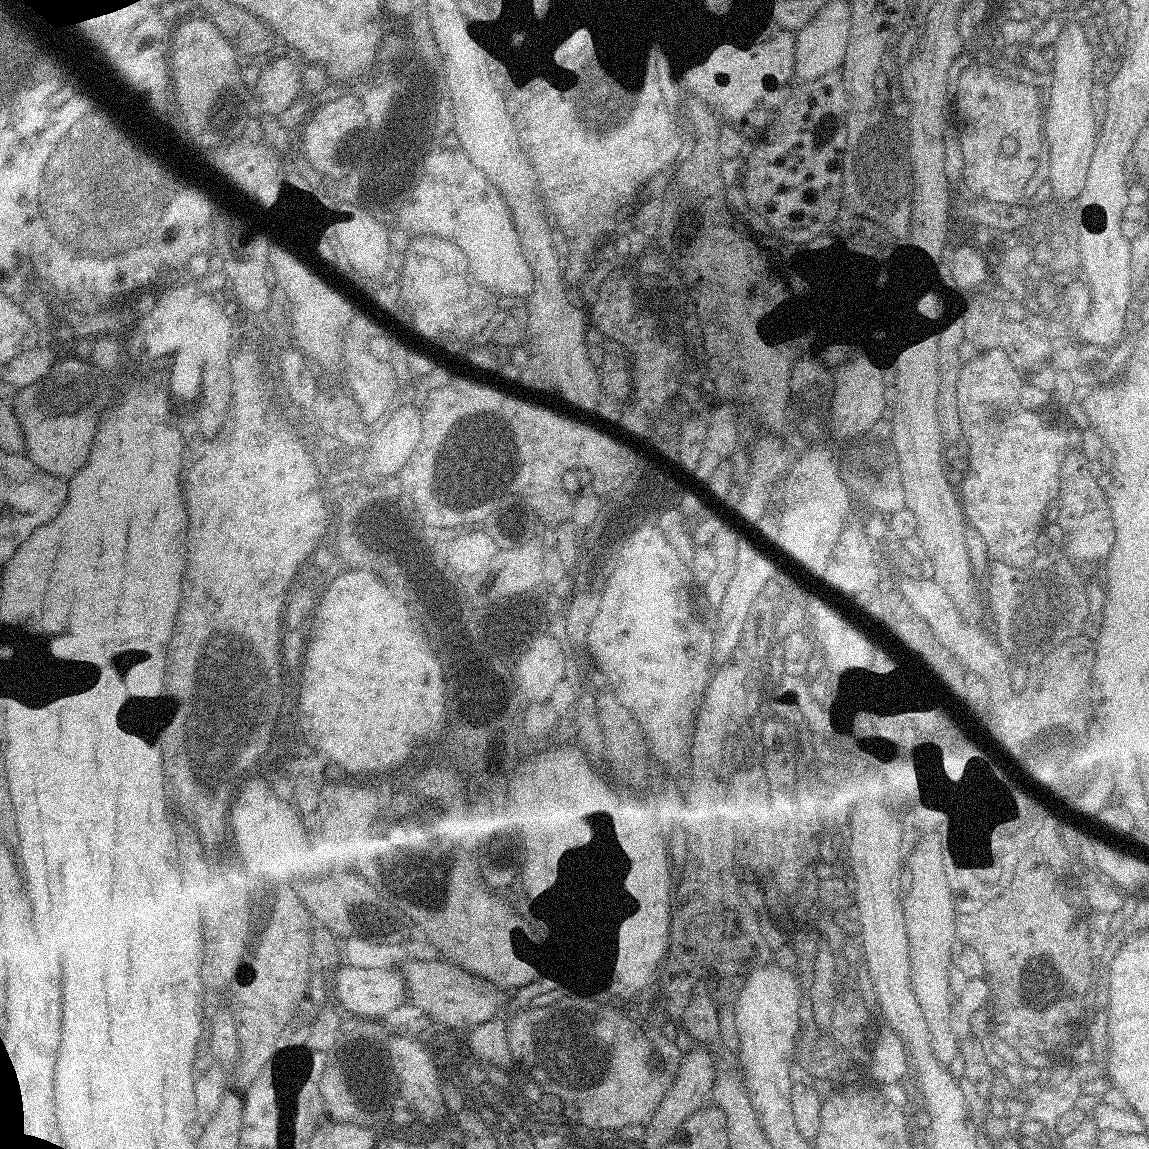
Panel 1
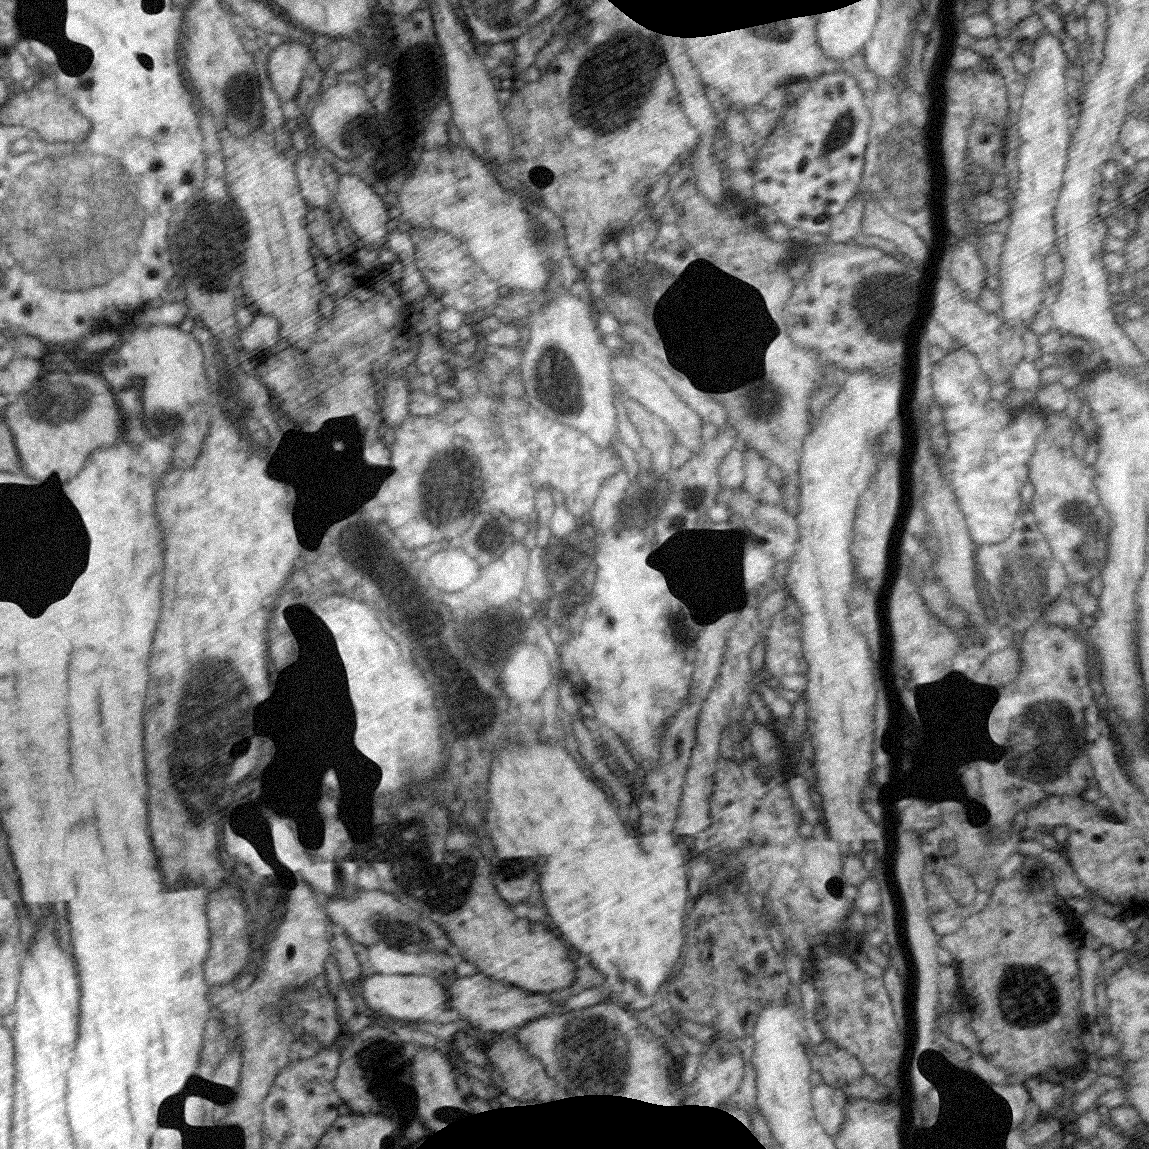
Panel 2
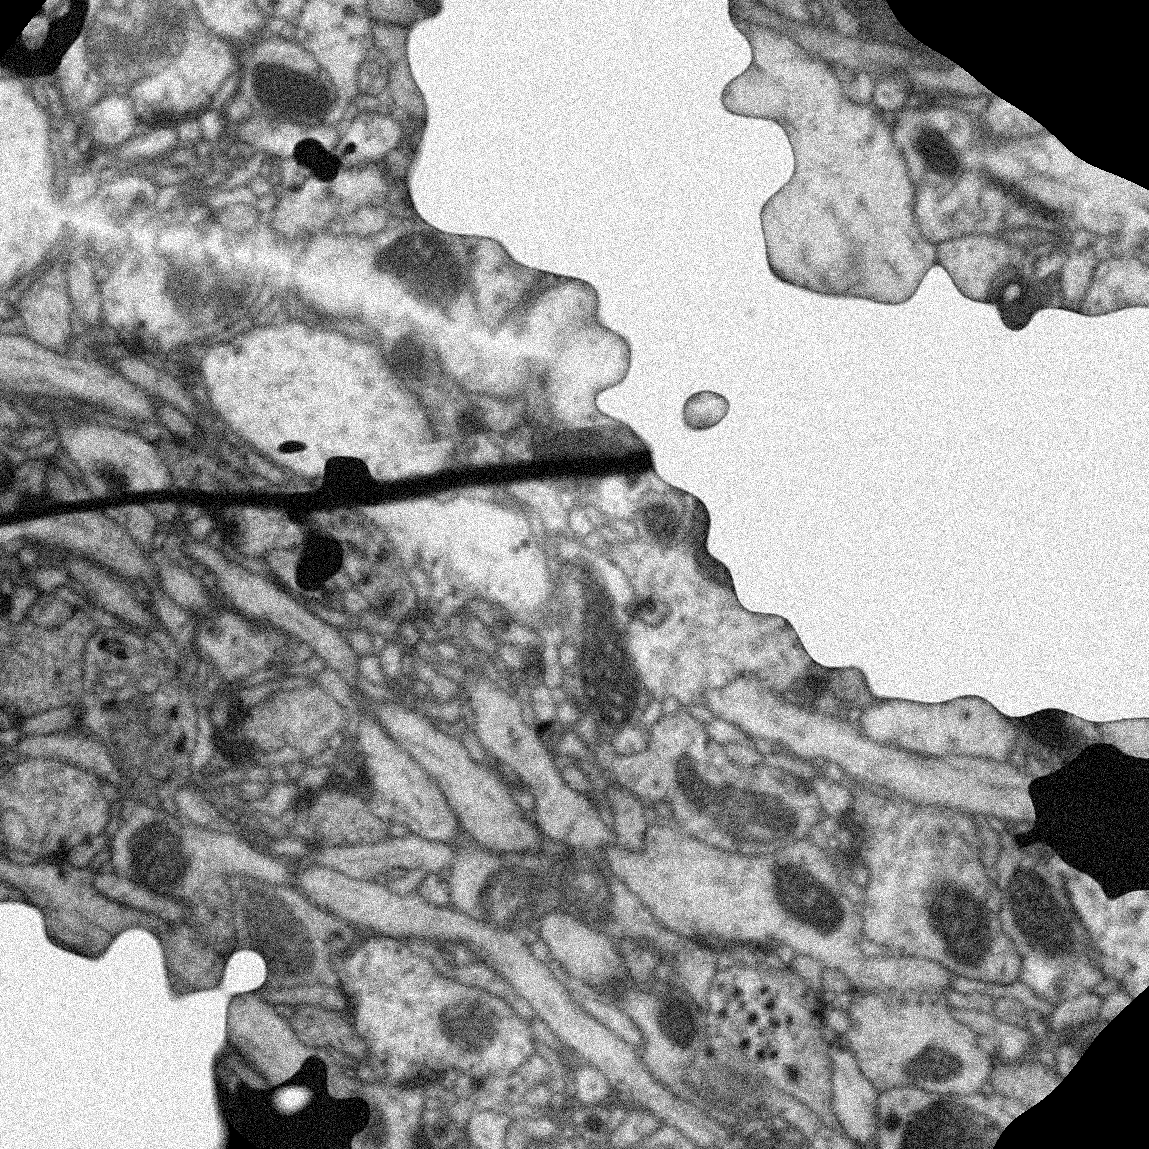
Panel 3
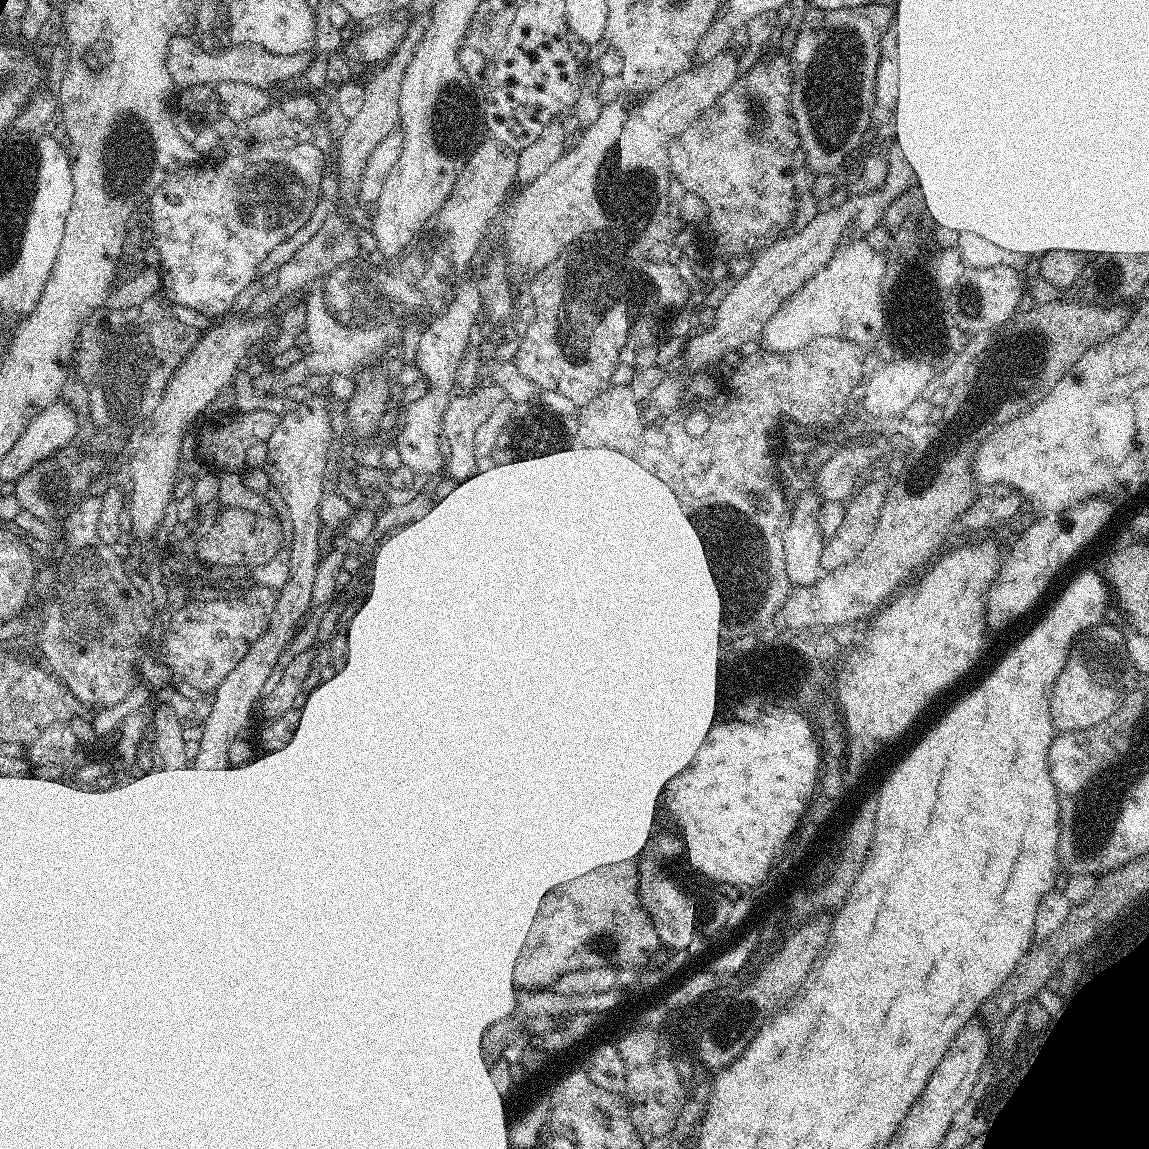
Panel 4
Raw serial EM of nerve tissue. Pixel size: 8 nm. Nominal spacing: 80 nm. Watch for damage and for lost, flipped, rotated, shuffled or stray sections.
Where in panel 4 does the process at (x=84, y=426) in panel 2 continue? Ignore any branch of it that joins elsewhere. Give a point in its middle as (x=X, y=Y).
(x=1099, y=675)

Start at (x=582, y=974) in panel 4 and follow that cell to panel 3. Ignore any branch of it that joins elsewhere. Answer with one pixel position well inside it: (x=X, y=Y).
(x=368, y=221)

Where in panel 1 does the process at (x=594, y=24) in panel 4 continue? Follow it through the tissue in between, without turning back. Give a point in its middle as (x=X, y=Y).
(x=821, y=46)

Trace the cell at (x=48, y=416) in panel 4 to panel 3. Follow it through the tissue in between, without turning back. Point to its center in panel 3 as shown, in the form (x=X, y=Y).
(x=129, y=893)

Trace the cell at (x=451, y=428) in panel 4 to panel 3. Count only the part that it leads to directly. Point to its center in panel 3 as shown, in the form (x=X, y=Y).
(x=759, y=811)

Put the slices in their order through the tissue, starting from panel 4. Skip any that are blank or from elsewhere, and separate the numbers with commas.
4, 3, 1, 2

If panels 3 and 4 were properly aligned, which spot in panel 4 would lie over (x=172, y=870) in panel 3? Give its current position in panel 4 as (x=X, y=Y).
(x=61, y=465)

